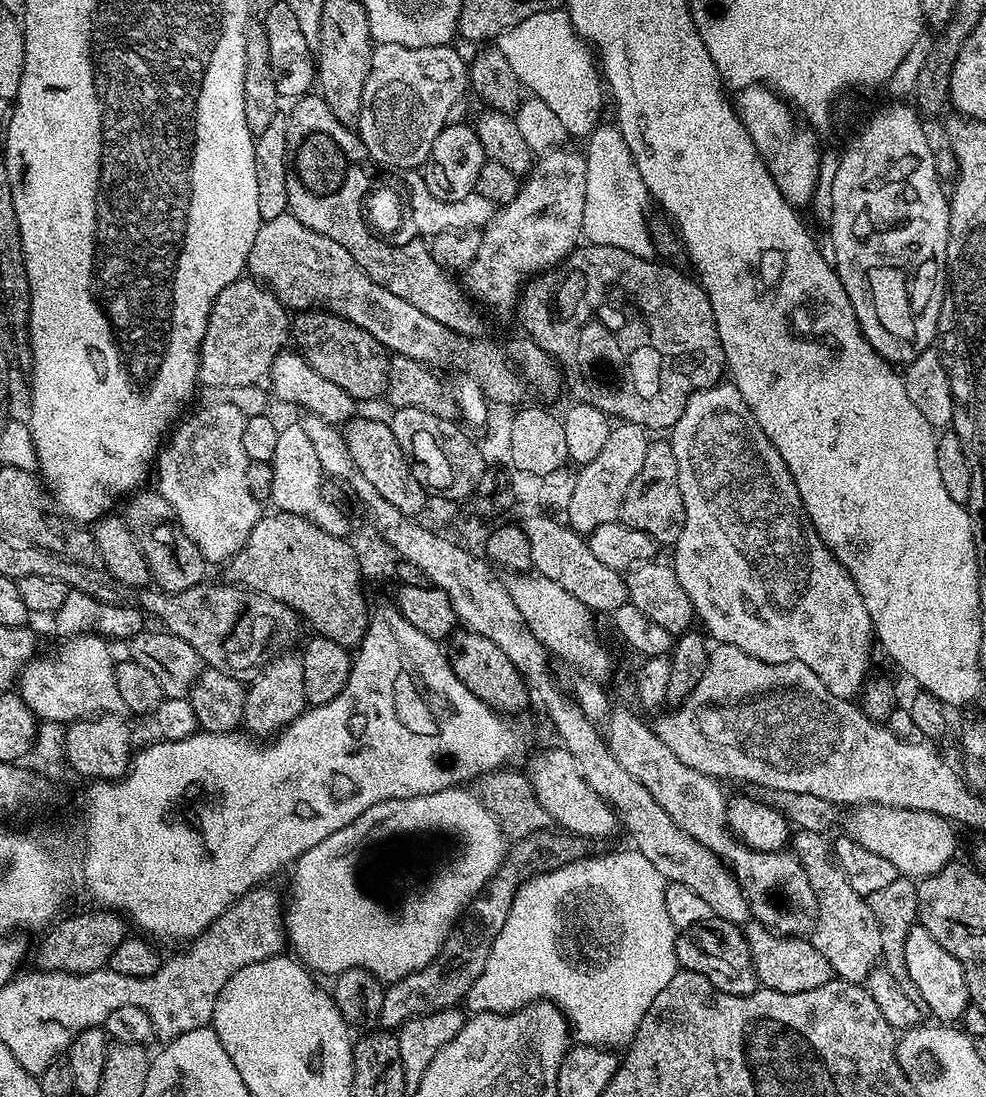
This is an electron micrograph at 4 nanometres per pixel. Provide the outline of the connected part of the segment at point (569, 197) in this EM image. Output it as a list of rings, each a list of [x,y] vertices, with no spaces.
[[[561,146],[558,148],[552,149],[550,152],[543,153],[535,161],[534,167],[527,176],[523,177],[522,183],[520,185],[520,192],[513,198],[510,203],[503,205],[493,215],[491,224],[487,225],[480,232],[481,236],[481,245],[478,249],[478,254],[474,258],[471,265],[463,269],[462,279],[463,287],[466,289],[467,295],[471,296],[473,301],[485,304],[492,312],[497,312],[500,316],[508,316],[517,311],[521,295],[524,290],[524,285],[528,283],[529,280],[534,276],[539,276],[542,272],[547,272],[549,270],[555,269],[557,266],[563,265],[564,261],[568,259],[568,255],[576,251],[578,245],[582,240],[582,230],[583,230],[583,210],[585,209],[585,199],[586,199],[586,156],[583,151],[578,150],[575,152],[574,149],[568,148],[569,146]]]

